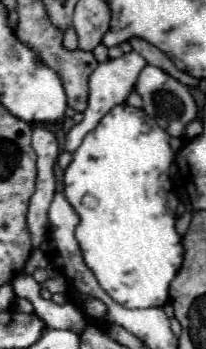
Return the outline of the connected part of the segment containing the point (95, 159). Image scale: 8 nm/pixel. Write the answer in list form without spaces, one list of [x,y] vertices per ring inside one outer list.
[[[122,103],[104,115],[98,127],[84,137],[82,145],[74,151],[72,163],[66,167],[64,193],[84,191],[94,199],[94,205],[80,203],[74,207],[80,215],[76,239],[80,243],[84,263],[96,275],[100,287],[124,307],[162,307],[168,301],[170,281],[182,265],[182,237],[176,231],[178,203],[168,191],[168,169],[180,147],[182,139],[170,137],[164,129],[158,129],[144,111]]]

